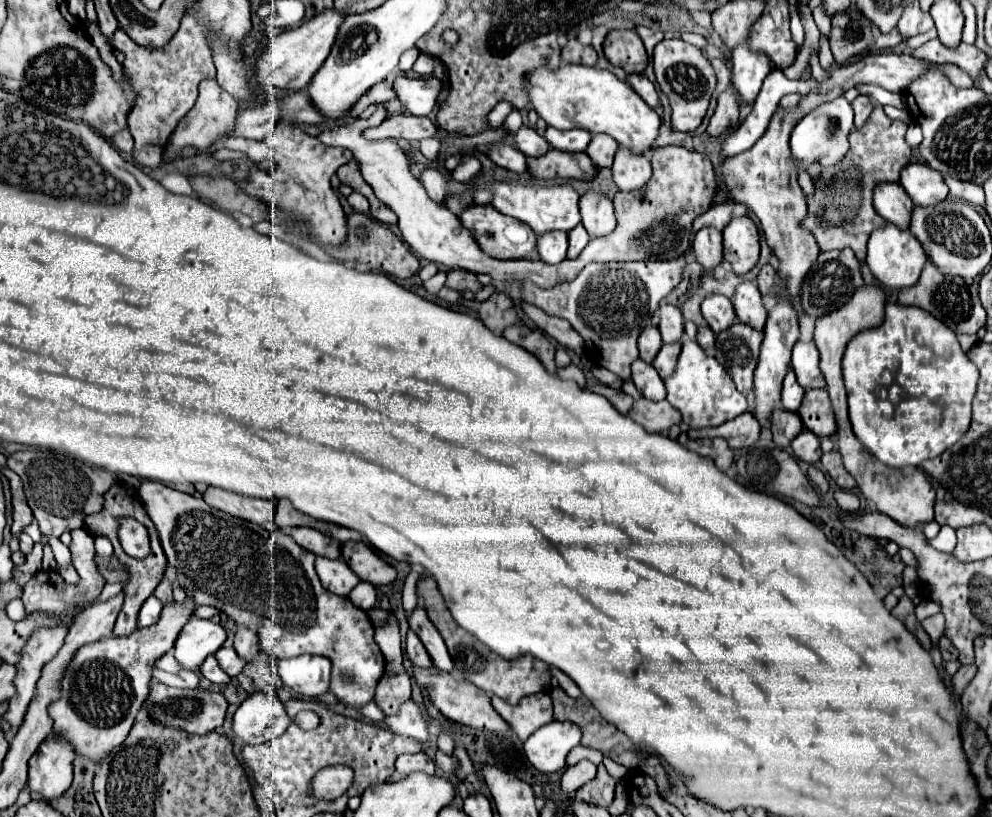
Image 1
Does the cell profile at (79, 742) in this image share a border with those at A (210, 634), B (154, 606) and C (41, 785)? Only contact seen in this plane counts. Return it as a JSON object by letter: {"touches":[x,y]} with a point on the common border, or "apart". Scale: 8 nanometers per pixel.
{"A":{"touches":[178,632]},"B":{"touches":[155,622]},"C":{"touches":[67,741]}}

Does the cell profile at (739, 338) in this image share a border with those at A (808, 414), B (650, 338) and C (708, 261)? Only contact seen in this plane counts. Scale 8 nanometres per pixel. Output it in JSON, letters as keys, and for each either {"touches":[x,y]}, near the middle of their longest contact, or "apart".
{"A":"apart","B":"apart","C":"apart"}

